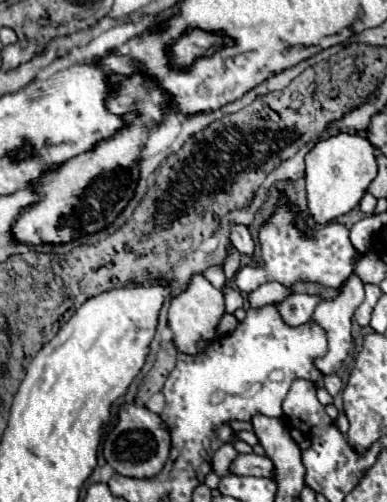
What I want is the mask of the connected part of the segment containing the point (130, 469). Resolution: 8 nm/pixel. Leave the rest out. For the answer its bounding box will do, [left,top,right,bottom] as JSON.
[103,404,171,480]

